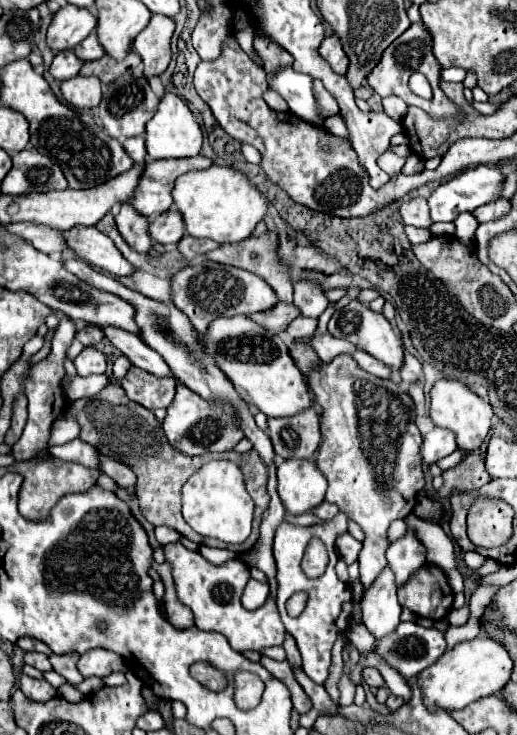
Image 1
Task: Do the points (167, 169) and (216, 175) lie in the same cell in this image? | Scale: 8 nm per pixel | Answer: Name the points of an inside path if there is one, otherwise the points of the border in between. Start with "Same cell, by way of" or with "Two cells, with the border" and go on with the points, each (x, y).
Two cells, with the border (174, 205), (171, 192), (174, 188), (175, 180), (177, 180), (179, 176), (182, 176), (187, 172), (192, 172), (193, 170), (207, 169), (214, 164)

